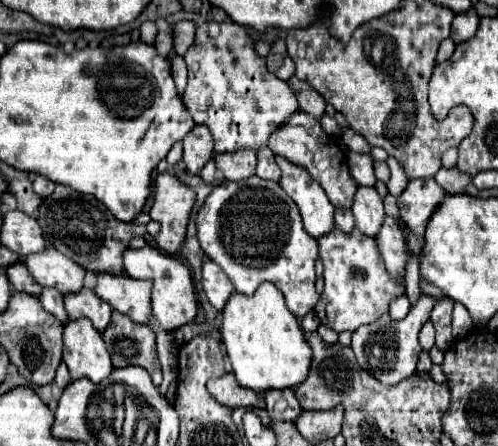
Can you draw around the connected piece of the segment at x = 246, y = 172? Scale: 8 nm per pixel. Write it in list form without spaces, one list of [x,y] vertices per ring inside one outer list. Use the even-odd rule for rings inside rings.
[[[246,150],[246,152],[232,152],[232,154],[218,154],[214,156],[216,166],[224,180],[244,180],[256,174],[256,152]]]

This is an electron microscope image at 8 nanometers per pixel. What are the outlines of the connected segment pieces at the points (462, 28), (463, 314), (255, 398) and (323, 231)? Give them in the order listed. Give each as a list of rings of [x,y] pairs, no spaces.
[[[474,8],[466,10],[466,12],[460,12],[454,16],[452,20],[452,32],[450,32],[450,38],[454,40],[454,44],[462,44],[466,40],[470,40],[476,30],[478,30],[478,24],[480,24],[480,16],[476,14]]]
[[[454,304],[454,312],[452,312],[452,336],[454,338],[462,338],[468,332],[472,332],[474,324],[470,314],[466,312],[466,308],[462,308],[462,304]]]
[[[228,372],[226,376],[220,376],[220,378],[212,378],[206,384],[206,388],[222,406],[228,406],[228,408],[264,408],[264,394],[242,388],[236,382],[232,372]]]
[[[276,156],[276,162],[282,168],[282,190],[296,202],[304,230],[312,238],[322,238],[330,234],[334,224],[334,206],[330,204],[326,192],[322,192],[322,186],[308,174],[302,172],[302,168],[294,168],[294,164],[286,164],[280,156]]]

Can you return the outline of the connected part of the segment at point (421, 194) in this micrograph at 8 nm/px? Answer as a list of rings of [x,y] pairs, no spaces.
[[[430,178],[410,180],[408,188],[398,196],[398,206],[402,220],[414,234],[424,236],[426,224],[434,214],[434,210],[444,200],[444,196],[446,192],[436,184],[436,180]]]

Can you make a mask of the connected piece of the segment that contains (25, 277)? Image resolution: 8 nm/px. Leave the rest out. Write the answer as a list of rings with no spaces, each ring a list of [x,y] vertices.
[[[24,262],[12,264],[6,272],[8,272],[8,280],[10,280],[10,284],[12,284],[12,288],[16,292],[26,292],[30,296],[40,296],[42,286],[34,284],[34,278],[30,276],[30,272],[28,272],[28,268],[26,268]]]

